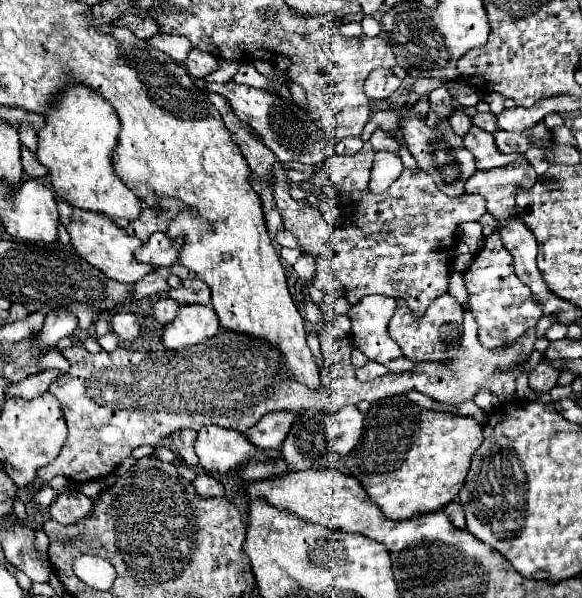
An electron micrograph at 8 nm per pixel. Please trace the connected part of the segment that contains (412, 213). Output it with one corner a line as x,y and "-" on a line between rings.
369,141
364,142
361,150
353,156
341,156
335,154
333,158
327,160
327,166
317,166
313,176
311,176
311,184
315,186
315,192
321,192
323,186
333,186
339,192
343,190
350,198
347,206
351,205
351,214
345,216
343,224
337,228
329,228
329,224
323,220
323,214
317,206
311,204
303,204
301,200
291,196
291,180
287,176
289,168
283,166
281,162
275,162
273,166
273,174
275,174
275,184
273,184
273,194
275,194
275,202
279,206
279,212
283,216
283,224
285,228
297,238
301,250
313,258
325,258
327,260
326,267
334,278
339,278
345,290
345,300
349,300
351,304
359,302
363,296
367,294
381,294
381,296
391,296
391,298
403,298
409,308
417,314
423,316
423,312
427,310
427,306
441,294
447,292
447,280
449,280
449,270
451,266
451,256
455,253
457,244
457,228
461,222
467,220
479,220
487,208
485,208
485,198
483,196
475,196
475,194
461,194
461,196
445,196
443,192
439,192
435,188
435,182
429,174
425,174
423,170
409,170
405,168
401,172
401,176
395,180
395,184
391,184
391,188
383,194
371,194
369,190
369,174
373,165
375,151

